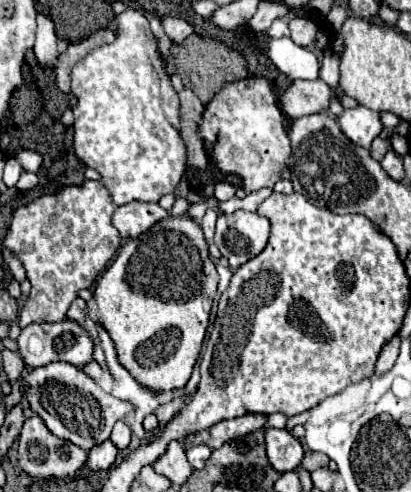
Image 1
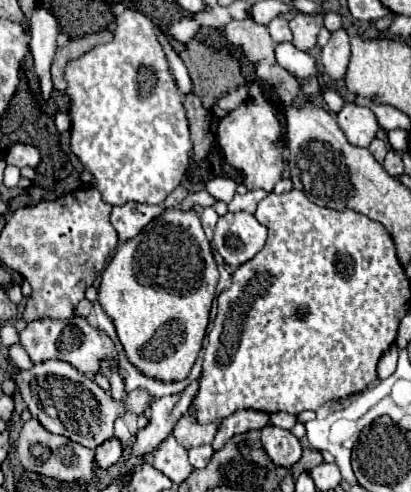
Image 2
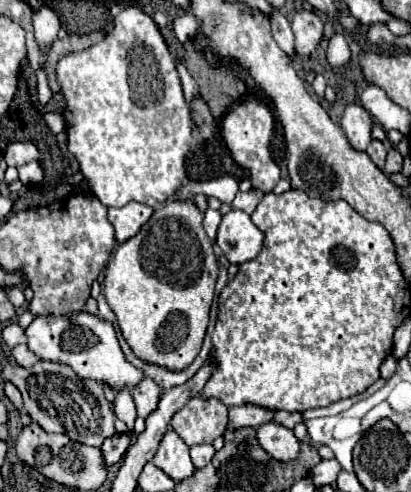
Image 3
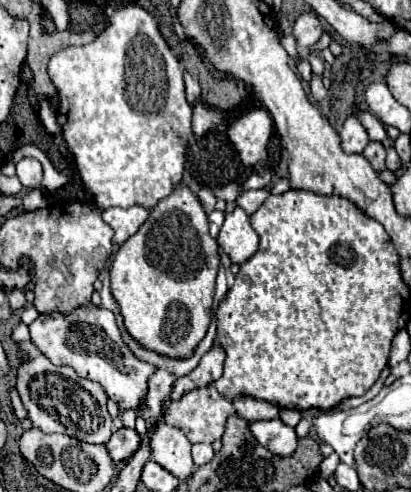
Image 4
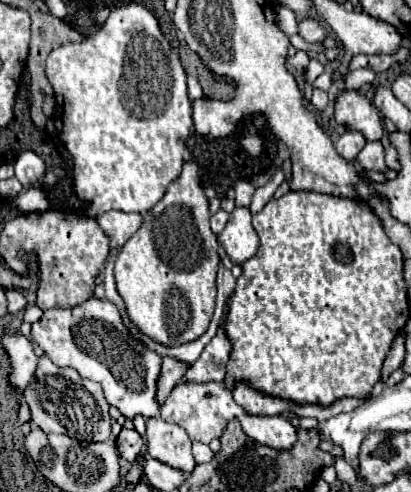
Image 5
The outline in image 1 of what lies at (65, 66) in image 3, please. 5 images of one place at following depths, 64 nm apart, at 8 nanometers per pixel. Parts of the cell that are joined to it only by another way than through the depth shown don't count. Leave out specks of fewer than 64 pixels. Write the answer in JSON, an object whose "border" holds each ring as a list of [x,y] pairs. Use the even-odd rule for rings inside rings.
{"border":[[[126,8],[122,14],[116,16],[117,30],[116,40],[108,46],[96,48],[94,52],[90,52],[86,58],[82,58],[74,68],[72,68],[72,94],[78,98],[78,104],[74,106],[74,150],[76,156],[90,168],[98,170],[102,174],[102,184],[110,190],[112,200],[122,206],[128,204],[132,200],[144,200],[144,202],[158,202],[160,196],[164,194],[172,194],[174,188],[178,186],[184,170],[186,170],[186,146],[180,138],[180,116],[178,116],[178,94],[174,92],[168,74],[162,68],[162,60],[160,60],[160,52],[158,52],[158,44],[156,38],[150,30],[148,20],[144,18],[142,12]]]}

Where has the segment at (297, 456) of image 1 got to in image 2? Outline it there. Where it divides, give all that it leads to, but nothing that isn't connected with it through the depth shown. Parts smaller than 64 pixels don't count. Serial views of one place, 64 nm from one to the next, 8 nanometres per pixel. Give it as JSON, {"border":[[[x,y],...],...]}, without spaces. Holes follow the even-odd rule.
{"border":[[[272,424],[262,428],[262,446],[270,460],[282,468],[294,466],[302,456],[302,446],[298,438],[290,430]]]}

